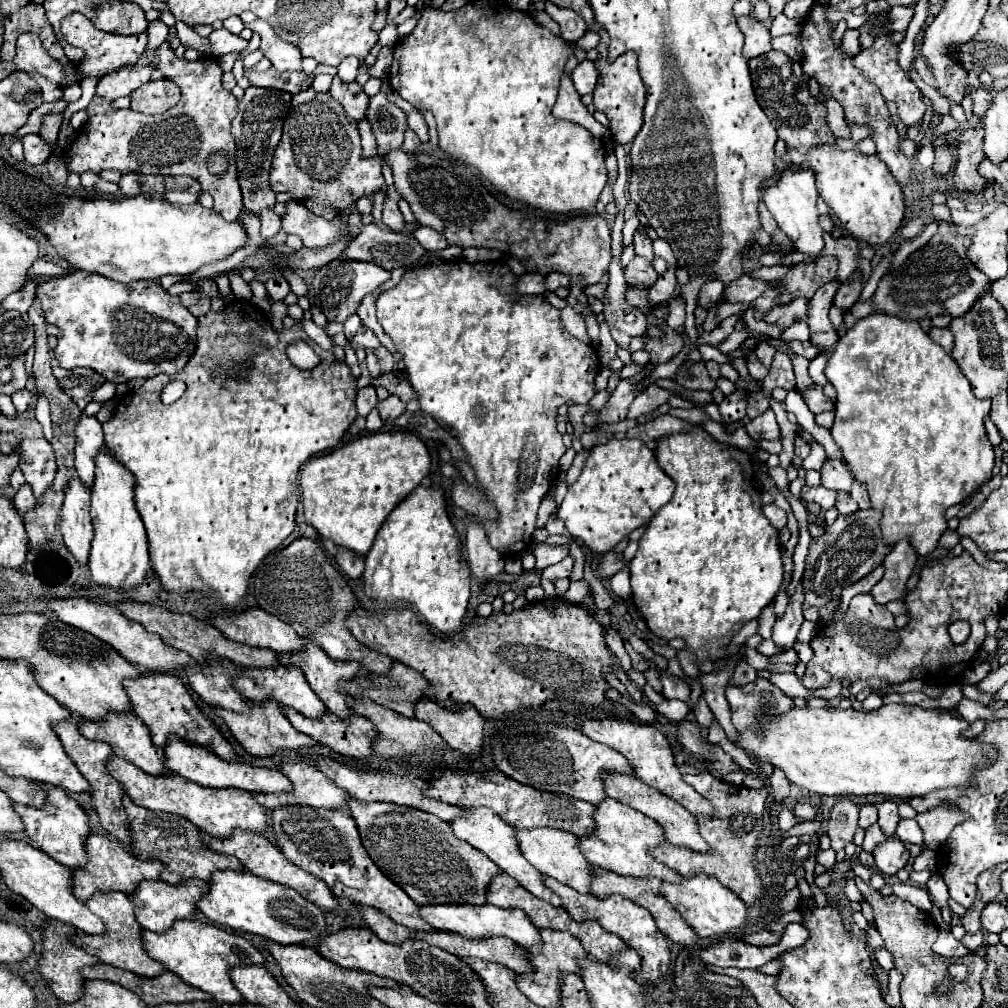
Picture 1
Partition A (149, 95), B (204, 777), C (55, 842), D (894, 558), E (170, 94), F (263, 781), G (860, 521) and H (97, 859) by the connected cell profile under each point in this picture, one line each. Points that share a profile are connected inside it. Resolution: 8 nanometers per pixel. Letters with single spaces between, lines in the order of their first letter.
A E
B F
C
D
G
H

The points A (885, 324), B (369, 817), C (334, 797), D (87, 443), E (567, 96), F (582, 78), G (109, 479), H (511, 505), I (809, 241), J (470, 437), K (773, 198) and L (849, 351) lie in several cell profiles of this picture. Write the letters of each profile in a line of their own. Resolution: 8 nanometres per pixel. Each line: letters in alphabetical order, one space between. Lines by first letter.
A L
B
C
D
E
F
G
H J
I K

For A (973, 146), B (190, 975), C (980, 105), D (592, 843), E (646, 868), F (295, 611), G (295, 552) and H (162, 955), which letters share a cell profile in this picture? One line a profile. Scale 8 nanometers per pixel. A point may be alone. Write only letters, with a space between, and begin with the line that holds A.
A
B H
C
D E
F G

